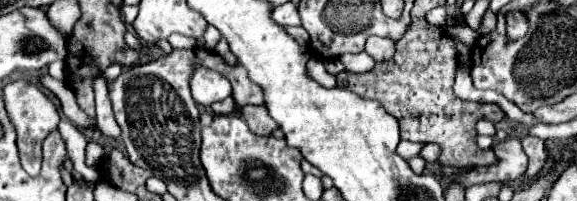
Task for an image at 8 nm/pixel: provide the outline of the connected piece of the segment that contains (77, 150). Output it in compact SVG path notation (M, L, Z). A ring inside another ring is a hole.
M60 121L58 125L58 131L66 143L66 149L68 149L68 157L74 161L74 169L86 179L86 181L98 181L100 175L96 169L90 169L86 163L84 163L84 147L88 143L86 135L76 127L72 125L70 121Z

